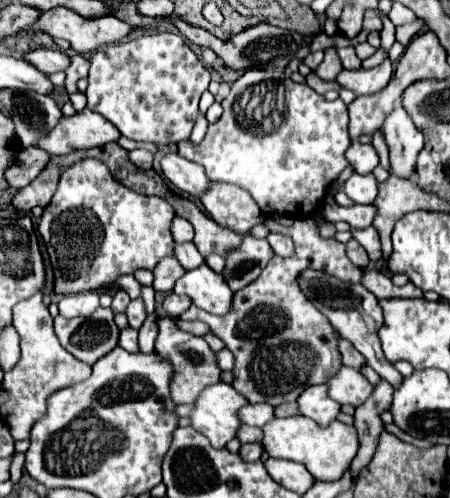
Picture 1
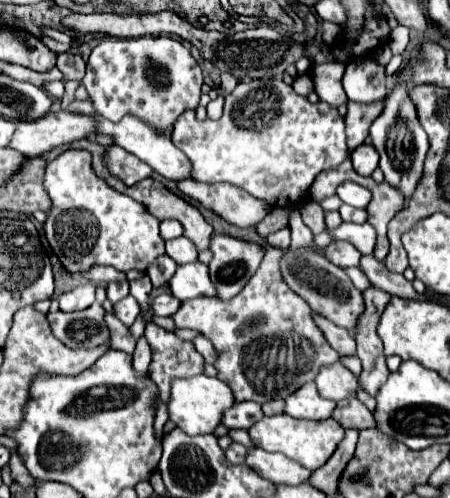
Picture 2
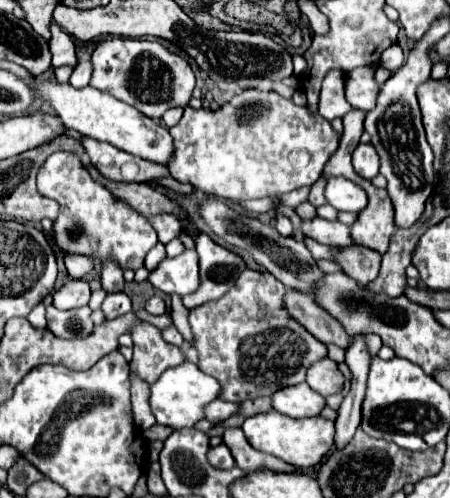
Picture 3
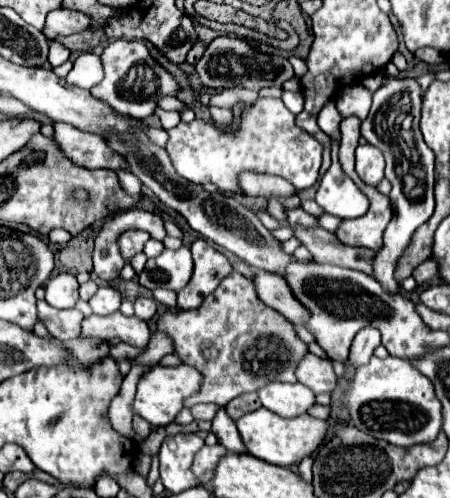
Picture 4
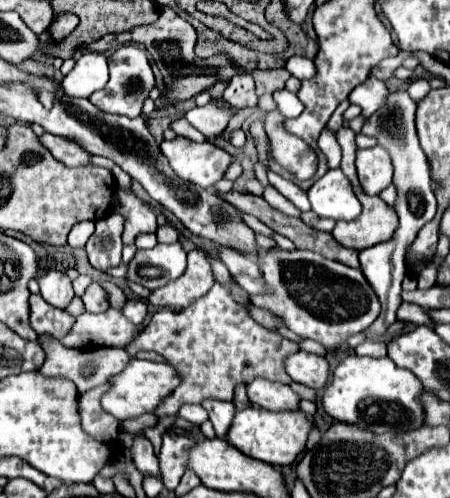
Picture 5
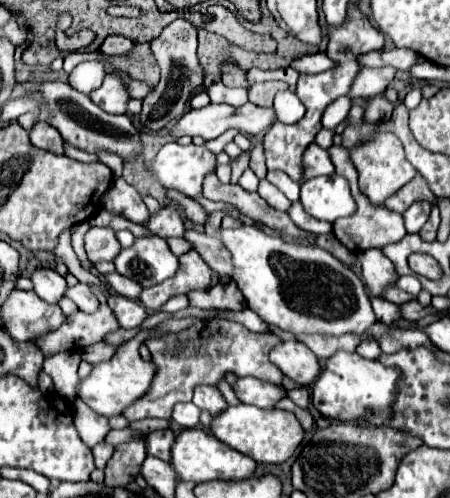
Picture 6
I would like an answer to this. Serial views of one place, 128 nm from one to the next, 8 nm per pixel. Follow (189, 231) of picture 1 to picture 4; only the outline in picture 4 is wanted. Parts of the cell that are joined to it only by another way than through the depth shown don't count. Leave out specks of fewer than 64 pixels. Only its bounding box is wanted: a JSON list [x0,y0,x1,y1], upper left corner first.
[92,208,166,282]

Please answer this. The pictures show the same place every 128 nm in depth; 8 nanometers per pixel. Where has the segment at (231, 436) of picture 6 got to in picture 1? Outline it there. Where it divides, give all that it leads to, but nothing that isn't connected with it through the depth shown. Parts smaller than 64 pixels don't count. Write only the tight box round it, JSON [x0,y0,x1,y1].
[262,416,358,480]

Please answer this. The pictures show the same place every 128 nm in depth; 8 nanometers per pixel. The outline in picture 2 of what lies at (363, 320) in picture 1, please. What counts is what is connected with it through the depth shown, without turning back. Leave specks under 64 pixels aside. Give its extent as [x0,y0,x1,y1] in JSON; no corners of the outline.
[280,250,364,332]

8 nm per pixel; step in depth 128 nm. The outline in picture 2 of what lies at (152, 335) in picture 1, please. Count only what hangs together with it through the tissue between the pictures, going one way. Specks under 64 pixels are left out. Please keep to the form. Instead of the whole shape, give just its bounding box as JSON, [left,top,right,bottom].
[132,338,152,378]

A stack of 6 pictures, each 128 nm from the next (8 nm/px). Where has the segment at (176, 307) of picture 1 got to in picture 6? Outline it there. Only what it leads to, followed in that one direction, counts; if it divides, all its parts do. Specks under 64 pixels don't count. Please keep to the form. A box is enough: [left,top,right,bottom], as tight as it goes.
[108,294,148,328]

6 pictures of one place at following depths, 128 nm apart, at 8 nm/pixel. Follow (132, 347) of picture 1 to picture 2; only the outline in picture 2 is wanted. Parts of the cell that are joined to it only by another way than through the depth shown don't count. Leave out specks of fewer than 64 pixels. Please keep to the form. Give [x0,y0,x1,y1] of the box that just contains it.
[106,314,136,354]

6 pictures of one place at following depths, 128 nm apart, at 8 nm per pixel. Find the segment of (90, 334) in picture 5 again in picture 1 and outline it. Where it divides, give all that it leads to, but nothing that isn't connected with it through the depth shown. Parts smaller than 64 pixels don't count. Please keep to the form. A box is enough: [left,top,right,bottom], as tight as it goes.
[156,318,220,404]

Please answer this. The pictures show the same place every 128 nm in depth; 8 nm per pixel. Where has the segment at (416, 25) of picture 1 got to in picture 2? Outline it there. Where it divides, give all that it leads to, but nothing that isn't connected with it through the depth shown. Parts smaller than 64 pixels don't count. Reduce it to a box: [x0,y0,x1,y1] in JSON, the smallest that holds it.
[389,25,409,55]

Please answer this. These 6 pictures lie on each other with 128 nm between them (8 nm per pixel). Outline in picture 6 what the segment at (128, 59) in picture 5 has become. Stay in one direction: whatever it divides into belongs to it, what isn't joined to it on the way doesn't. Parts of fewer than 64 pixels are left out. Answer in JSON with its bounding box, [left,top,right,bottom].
[90,76,128,114]

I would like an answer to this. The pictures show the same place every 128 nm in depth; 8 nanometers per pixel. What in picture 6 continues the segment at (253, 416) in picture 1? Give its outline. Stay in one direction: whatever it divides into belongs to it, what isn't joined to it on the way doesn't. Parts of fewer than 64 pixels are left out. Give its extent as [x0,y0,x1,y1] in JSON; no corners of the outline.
[172,402,200,428]

